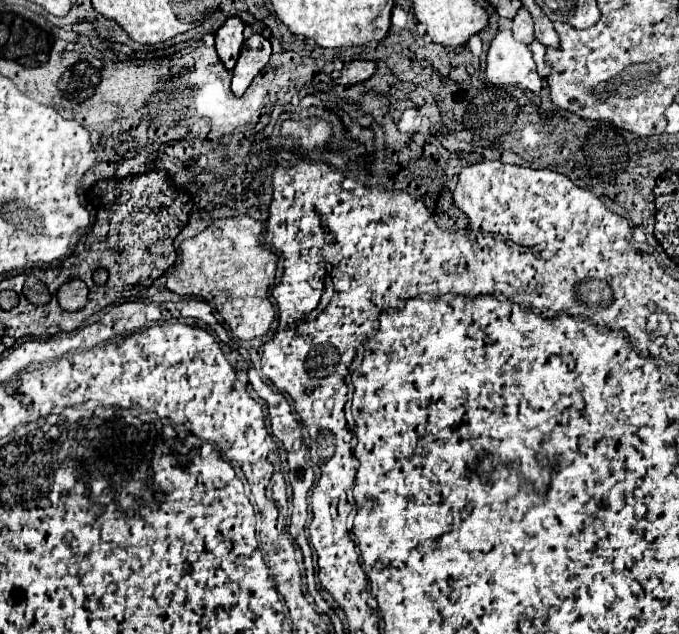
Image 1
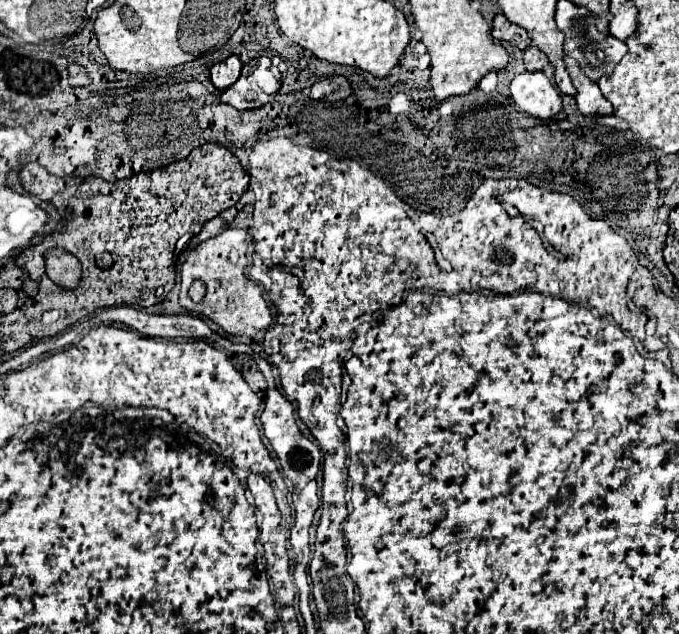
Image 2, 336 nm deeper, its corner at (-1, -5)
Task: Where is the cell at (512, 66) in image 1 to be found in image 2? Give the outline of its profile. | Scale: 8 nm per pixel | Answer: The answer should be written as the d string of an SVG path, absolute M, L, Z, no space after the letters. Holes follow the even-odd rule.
M544 72L518 74L510 84L510 92L524 112L534 114L540 120L550 120L562 110L562 96Z

